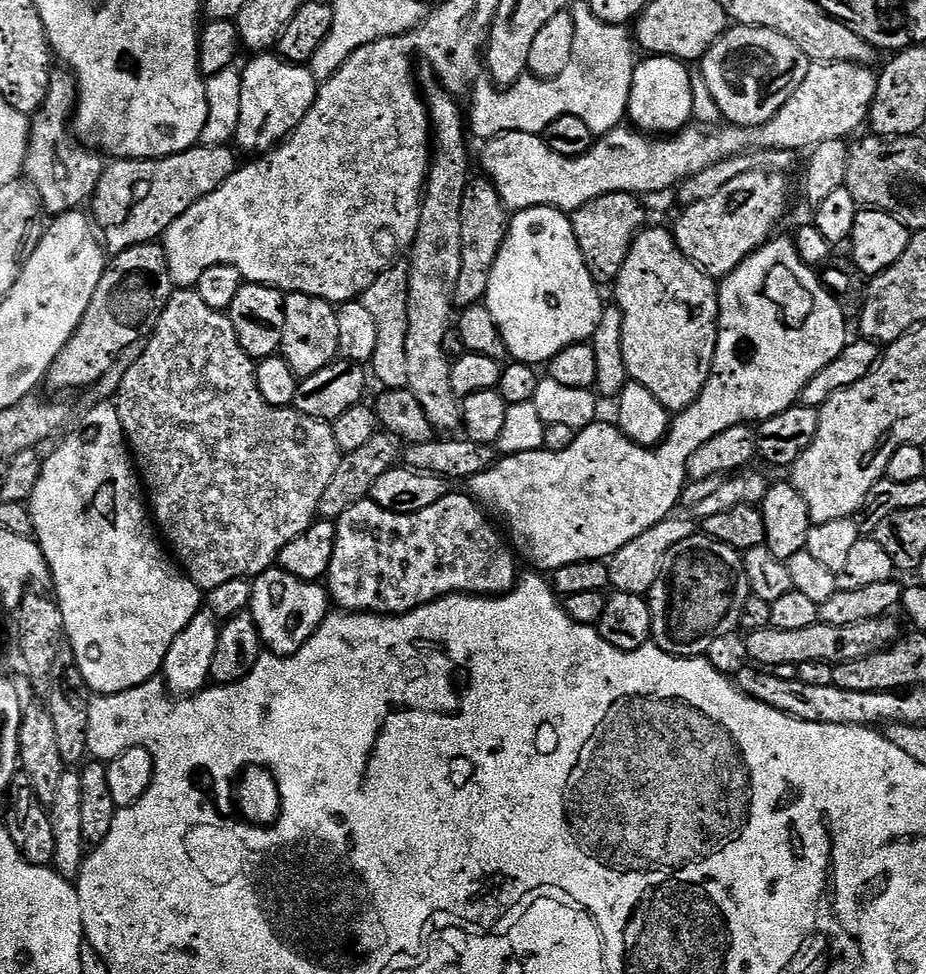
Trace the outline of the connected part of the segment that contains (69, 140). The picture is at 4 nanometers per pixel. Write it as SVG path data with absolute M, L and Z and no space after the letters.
M67 66L53 67L46 98L31 117L28 129L28 149L22 172L27 183L36 191L41 209L47 215L49 212L52 218L83 209L95 196L106 167L105 157L99 151L81 144L74 135L77 99L76 75L72 69Z

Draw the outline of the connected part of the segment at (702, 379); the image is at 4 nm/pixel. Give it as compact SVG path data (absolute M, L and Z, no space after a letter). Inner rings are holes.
M648 226L634 238L634 242L626 254L626 262L622 262L622 270L616 279L614 291L616 291L615 307L619 308L622 314L622 330L624 331L622 334L622 358L626 358L626 370L628 371L629 381L636 381L644 386L646 390L650 390L650 393L654 394L654 398L664 408L667 408L669 413L675 414L684 408L690 407L698 398L698 394L702 394L702 390L710 378L710 370L712 369L714 354L716 353L716 333L720 323L720 297L718 295L717 281L708 276L703 269L691 261L679 249L673 233L667 227L664 229Z

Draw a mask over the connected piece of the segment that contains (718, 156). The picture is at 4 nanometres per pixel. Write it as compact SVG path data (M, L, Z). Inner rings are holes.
M813 63L802 86L790 94L786 106L782 106L774 118L753 128L723 126L705 130L700 126L689 126L667 138L653 138L639 130L621 126L599 137L589 152L581 156L563 156L550 150L543 135L507 132L483 145L480 164L484 167L483 175L498 190L504 207L513 213L524 212L527 208L550 207L571 214L602 194L649 194L675 189L707 167L752 149L799 153L816 148L827 140L844 140L851 132L859 133L859 128L865 127L876 93L877 73L872 70L863 64Z

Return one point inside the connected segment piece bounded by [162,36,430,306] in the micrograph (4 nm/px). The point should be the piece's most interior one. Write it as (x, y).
(324, 213)

